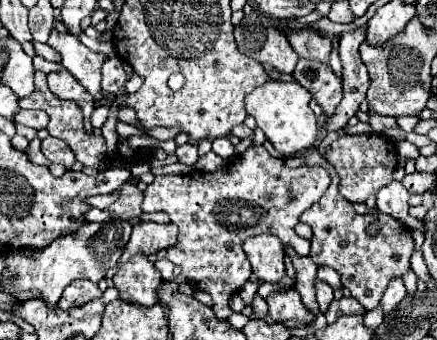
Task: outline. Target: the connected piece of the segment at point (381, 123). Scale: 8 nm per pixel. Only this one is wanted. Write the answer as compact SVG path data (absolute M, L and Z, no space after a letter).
M370 111L370 127L376 133L384 133L386 129L398 129L398 123L396 123L394 117L382 117L382 115L374 115Z

